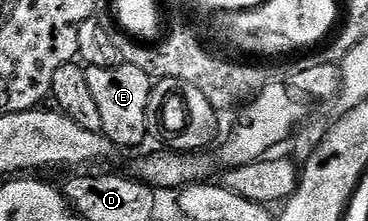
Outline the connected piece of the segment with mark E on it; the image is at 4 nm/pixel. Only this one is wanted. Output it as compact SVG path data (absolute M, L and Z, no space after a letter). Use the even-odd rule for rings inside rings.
M130 63L117 67L85 67L87 86L91 89L99 117L103 121L100 133L110 140L114 148L137 147L150 134L147 105L151 101L154 79L143 69Z

